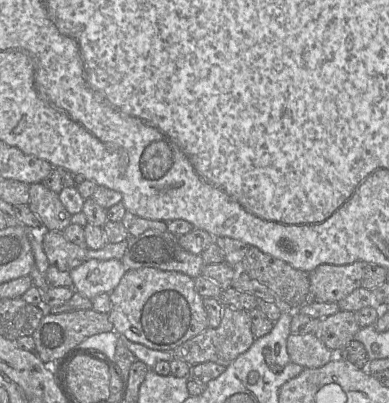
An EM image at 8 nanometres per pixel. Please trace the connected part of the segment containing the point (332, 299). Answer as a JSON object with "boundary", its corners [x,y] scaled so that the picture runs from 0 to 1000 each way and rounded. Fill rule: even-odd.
{"boundary":[[[936,648],[895,658],[828,655],[794,677],[797,725],[810,749],[869,752],[928,712]]]}

